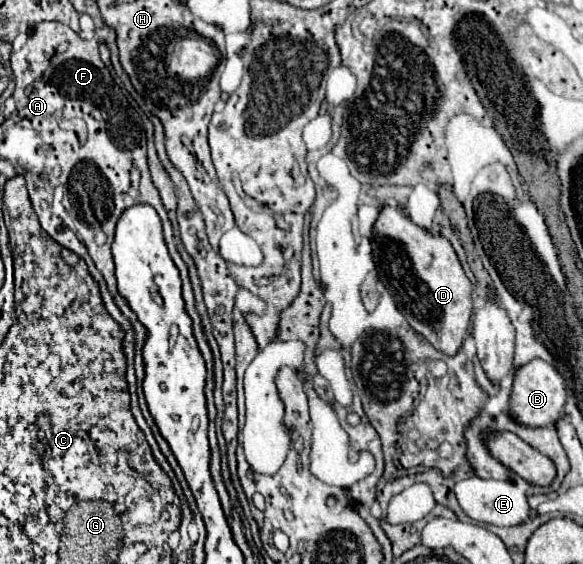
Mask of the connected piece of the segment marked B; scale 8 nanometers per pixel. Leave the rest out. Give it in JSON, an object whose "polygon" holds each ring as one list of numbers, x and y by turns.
{"polygon":[[533,359,527,365,517,369,515,381,511,387,509,405,511,405,511,411,515,413,515,419,521,425,545,427,545,425,555,423,561,417,561,409,565,405,565,399,567,399,567,393,565,393,563,377,549,363,545,363,541,359]]}

